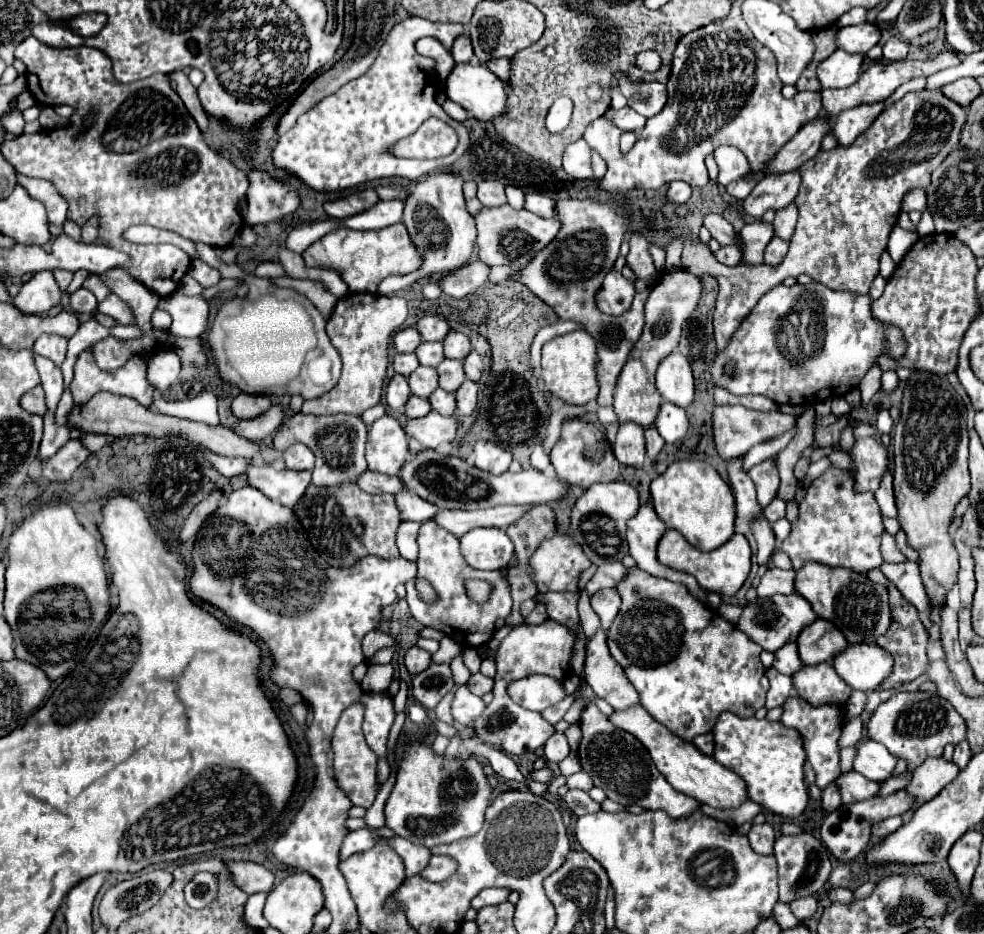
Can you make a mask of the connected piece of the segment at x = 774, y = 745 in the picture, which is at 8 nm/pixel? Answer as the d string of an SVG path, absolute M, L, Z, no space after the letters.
M723 713L719 715L717 725L713 727L713 735L713 757L747 783L751 801L783 817L799 817L805 813L809 805L809 791L805 785L803 771L807 753L803 747L803 739L795 729L785 727L781 721L771 723L767 719L743 719L733 713Z

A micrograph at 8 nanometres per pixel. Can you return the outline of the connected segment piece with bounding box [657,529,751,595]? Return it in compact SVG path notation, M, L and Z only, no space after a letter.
M667 529L663 539L659 541L657 559L671 569L693 575L699 581L699 585L707 591L713 591L713 593L719 593L719 595L735 595L749 575L751 547L749 547L749 541L745 539L745 535L735 533L725 545L721 545L719 549L715 549L711 553L705 553L705 551L699 551L693 545L689 545L687 539L683 539L683 535L679 531Z

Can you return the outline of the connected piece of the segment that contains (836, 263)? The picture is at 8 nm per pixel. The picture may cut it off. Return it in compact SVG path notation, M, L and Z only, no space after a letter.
M917 91L907 93L903 99L895 101L891 107L885 107L883 113L873 121L873 125L855 139L851 147L835 147L831 151L819 151L813 159L801 165L801 189L795 197L795 205L799 207L799 221L795 233L791 237L791 247L787 257L777 265L769 267L767 263L761 265L737 265L737 267L723 267L717 263L713 251L695 237L685 237L681 261L683 267L693 275L713 275L719 281L719 297L713 315L715 327L715 341L717 349L721 351L729 337L733 335L735 327L739 327L743 315L747 315L761 295L765 295L775 285L781 285L787 277L797 277L807 273L813 281L823 283L831 289L847 289L855 293L869 293L873 279L879 273L879 257L887 249L889 233L897 225L897 217L901 213L901 201L905 193L913 189L927 189L931 183L931 173L947 159L947 155L959 145L959 135L967 113L955 101L947 99L941 91Z

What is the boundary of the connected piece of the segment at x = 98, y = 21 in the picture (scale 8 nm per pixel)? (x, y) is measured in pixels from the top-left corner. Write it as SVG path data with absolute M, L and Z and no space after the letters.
M91 13L91 15L79 15L71 27L79 33L79 35L97 35L99 29L105 25L107 17L101 13Z

